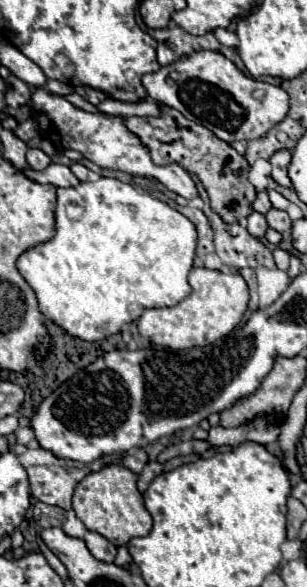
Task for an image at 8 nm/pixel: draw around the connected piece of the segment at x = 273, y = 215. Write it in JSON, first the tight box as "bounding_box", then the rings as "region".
{"bounding_box":[265,209,291,233],"region":[[[269,209],[267,215],[265,215],[269,227],[273,227],[275,231],[283,233],[283,231],[289,231],[291,229],[291,219],[285,211],[279,211],[279,209]]]}

